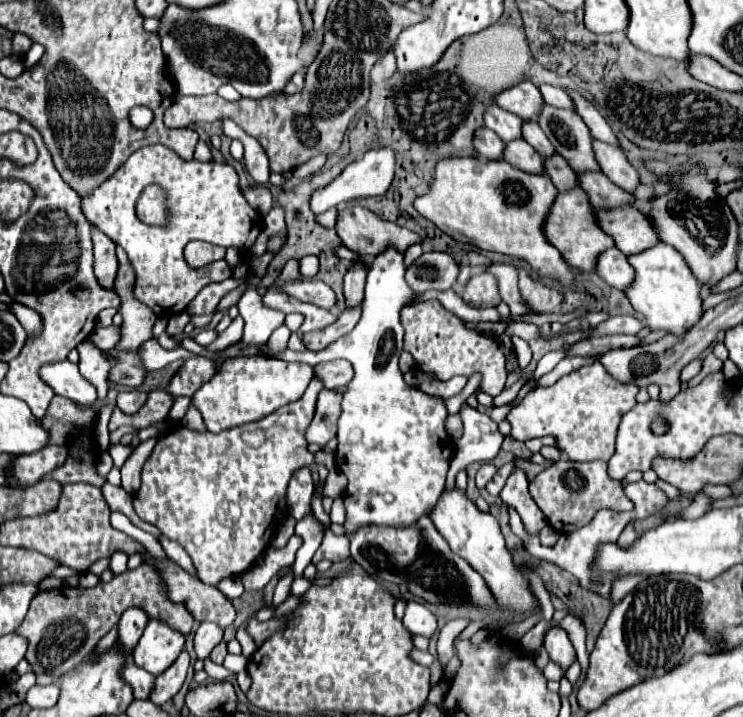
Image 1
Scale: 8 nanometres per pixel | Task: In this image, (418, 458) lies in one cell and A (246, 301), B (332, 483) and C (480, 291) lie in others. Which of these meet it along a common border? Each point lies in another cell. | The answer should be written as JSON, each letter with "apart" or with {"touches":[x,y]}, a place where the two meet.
{"A":{"touches":[252,344]},"B":{"touches":[346,479]},"C":{"touches":[473,306]}}

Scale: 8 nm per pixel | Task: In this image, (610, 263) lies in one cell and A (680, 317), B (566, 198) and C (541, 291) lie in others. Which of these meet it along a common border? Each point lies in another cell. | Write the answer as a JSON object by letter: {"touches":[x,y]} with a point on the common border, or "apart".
{"A":{"touches":[633,271]},"B":{"touches":[598,254]},"C":"apart"}

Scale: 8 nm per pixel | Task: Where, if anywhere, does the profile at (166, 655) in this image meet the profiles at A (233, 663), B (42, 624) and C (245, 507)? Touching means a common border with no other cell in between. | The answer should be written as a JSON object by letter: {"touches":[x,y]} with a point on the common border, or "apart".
{"A":"apart","B":{"touches":[168,625]},"C":"apart"}

